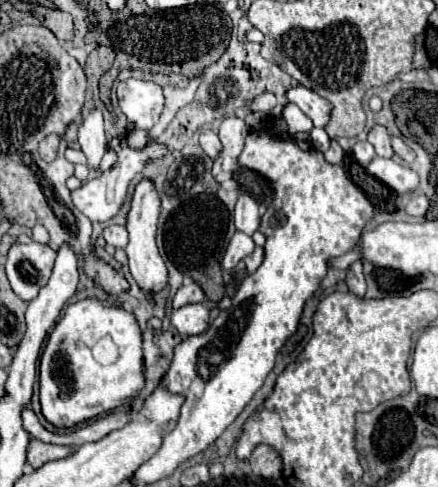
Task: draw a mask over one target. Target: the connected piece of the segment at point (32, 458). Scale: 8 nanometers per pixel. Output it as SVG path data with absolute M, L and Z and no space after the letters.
M31 440L29 444L29 450L27 450L27 462L33 466L33 468L39 468L43 466L45 462L51 462L51 460L61 460L65 456L71 454L71 448L67 446L55 446L55 444L45 444L45 442L39 442L39 440Z

